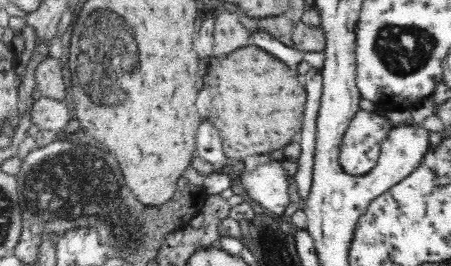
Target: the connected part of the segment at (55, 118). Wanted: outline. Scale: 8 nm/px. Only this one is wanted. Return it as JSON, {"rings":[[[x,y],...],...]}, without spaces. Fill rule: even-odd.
{"rings":[[[41,97],[31,107],[31,124],[36,124],[40,131],[47,130],[60,136],[60,130],[68,126],[71,118],[71,107],[67,102]]]}

